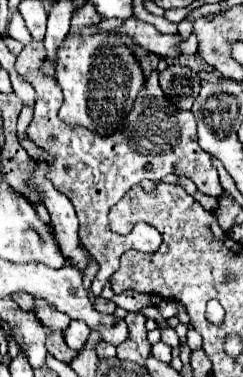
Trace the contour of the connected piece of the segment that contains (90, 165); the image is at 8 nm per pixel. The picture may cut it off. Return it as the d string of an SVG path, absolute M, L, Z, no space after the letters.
M30 42L16 58L16 72L24 76L36 90L36 108L34 118L26 130L28 138L48 150L54 156L48 178L64 192L78 214L80 220L80 240L84 248L98 260L100 270L92 282L92 294L98 296L106 280L118 270L122 252L134 248L140 252L156 252L162 244L161 234L146 223L135 225L135 231L127 236L110 232L108 212L118 202L118 196L124 196L134 184L144 178L162 180L168 174L188 176L202 194L218 198L224 190L218 180L218 172L210 162L210 154L204 152L196 136L196 118L192 112L174 108L172 102L162 94L158 86L158 72L152 72L146 80L132 112L126 118L122 130L112 136L98 136L88 128L74 128L64 124L58 118L58 108L62 104L62 90L54 78L46 78L38 72L46 58L42 42Z

